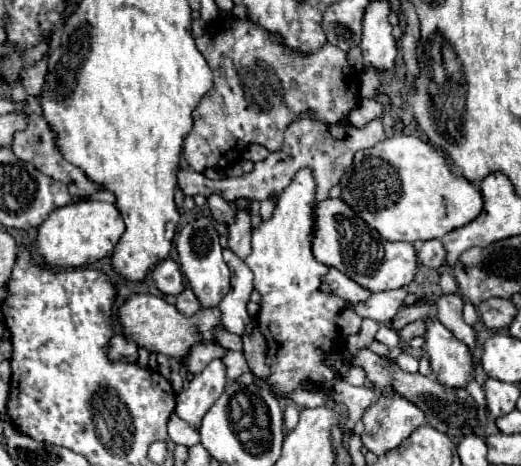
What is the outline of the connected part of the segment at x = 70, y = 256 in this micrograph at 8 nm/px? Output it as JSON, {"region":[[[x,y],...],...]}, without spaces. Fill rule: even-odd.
{"region":[[[77,202],[53,210],[37,228],[37,252],[47,266],[83,268],[105,258],[125,232],[125,222],[115,204]]]}

